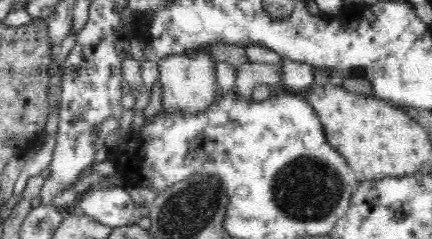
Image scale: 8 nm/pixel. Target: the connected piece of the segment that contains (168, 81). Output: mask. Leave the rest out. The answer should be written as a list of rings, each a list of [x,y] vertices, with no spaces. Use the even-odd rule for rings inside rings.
[[[207,51],[172,54],[158,60],[159,79],[163,92],[163,112],[199,114],[212,105],[217,95],[217,60]]]

